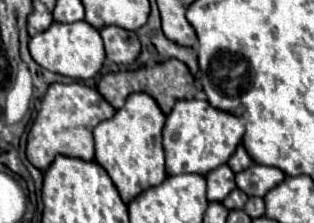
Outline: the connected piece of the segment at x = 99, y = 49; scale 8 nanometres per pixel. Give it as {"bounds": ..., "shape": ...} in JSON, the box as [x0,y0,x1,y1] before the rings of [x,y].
{"bounds":[29,22,105,80],"shape":[[[53,22],[47,30],[37,32],[29,40],[29,52],[33,60],[57,74],[75,78],[75,80],[87,80],[93,78],[103,62],[105,62],[105,50],[103,50],[103,40],[99,38],[99,32],[87,24],[87,22],[73,22],[73,24],[61,24]]]}

